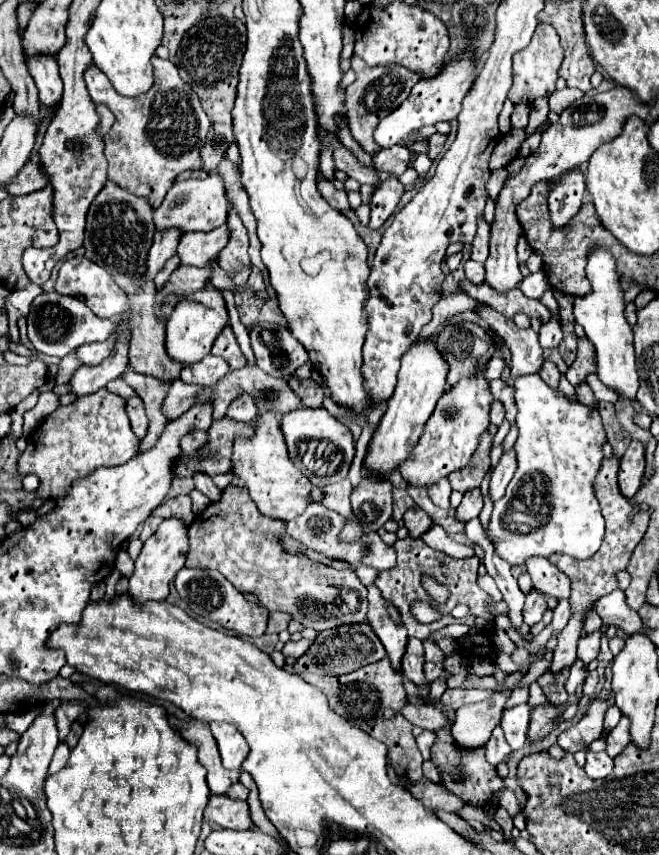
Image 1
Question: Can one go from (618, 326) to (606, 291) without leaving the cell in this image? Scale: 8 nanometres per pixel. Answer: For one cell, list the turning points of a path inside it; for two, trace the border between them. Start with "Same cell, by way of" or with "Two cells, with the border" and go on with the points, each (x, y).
Same cell, by way of (612, 309)

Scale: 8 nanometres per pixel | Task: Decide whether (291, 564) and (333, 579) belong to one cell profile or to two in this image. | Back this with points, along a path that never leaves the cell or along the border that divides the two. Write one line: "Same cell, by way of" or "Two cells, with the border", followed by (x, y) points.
Same cell, by way of (312, 575)

